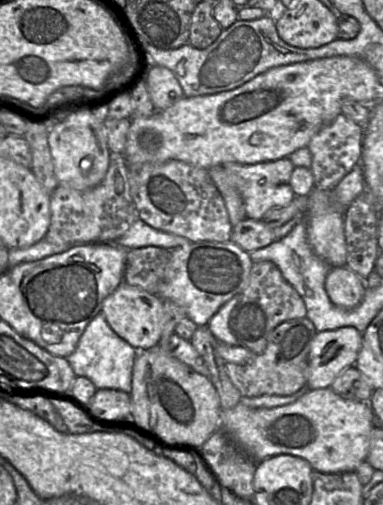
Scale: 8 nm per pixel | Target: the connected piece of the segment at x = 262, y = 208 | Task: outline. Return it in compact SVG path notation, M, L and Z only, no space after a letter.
M288 157L253 165L226 163L223 166L244 180L242 199L246 219L262 220L269 211L288 205L296 196L290 185L291 175L295 167Z

